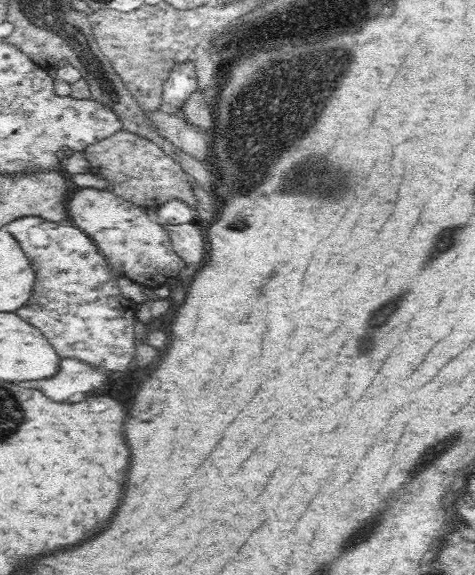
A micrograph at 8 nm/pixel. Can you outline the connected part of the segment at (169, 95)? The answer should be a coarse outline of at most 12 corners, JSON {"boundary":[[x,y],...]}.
{"boundary":[[193,60],[175,65],[160,93],[161,106],[181,116],[197,91]]}

